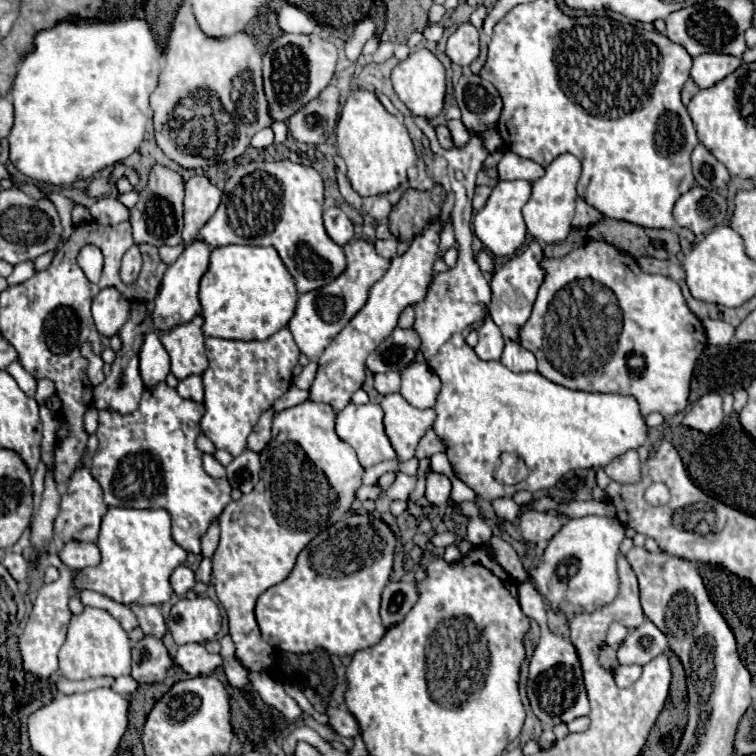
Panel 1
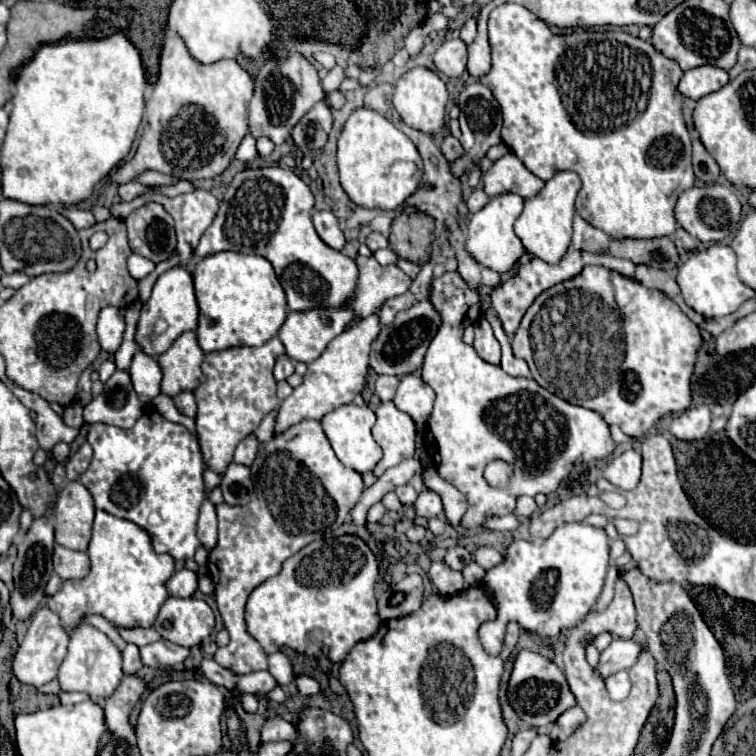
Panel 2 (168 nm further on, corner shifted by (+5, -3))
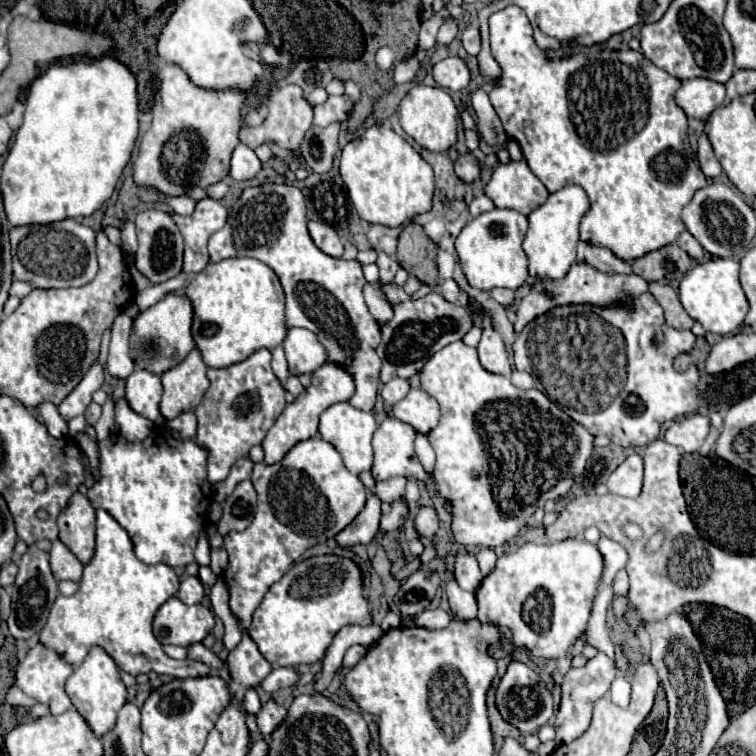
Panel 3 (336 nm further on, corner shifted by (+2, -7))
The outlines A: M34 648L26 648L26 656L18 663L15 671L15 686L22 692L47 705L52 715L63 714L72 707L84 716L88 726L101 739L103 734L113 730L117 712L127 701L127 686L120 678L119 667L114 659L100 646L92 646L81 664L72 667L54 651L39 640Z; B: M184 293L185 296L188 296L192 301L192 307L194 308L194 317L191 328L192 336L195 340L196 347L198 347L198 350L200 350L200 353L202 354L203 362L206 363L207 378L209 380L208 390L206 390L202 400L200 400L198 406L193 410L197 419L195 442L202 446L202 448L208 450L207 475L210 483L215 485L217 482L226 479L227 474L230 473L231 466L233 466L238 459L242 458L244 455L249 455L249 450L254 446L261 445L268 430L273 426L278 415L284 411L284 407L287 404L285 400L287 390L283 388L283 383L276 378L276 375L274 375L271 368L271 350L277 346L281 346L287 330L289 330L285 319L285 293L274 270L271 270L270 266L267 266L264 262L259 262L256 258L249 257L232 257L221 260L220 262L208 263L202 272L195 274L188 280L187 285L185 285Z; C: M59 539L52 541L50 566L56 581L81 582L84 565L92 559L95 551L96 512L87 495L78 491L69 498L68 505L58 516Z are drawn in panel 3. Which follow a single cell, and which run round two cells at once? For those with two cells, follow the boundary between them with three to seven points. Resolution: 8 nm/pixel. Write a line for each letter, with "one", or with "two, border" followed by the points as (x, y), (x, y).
A: two, border (73, 667), (64, 683), (64, 692), (73, 706)
B: two, border (270, 350), (266, 347), (258, 348), (240, 361), (221, 367), (207, 367)
C: two, border (58, 539), (71, 552), (83, 565)

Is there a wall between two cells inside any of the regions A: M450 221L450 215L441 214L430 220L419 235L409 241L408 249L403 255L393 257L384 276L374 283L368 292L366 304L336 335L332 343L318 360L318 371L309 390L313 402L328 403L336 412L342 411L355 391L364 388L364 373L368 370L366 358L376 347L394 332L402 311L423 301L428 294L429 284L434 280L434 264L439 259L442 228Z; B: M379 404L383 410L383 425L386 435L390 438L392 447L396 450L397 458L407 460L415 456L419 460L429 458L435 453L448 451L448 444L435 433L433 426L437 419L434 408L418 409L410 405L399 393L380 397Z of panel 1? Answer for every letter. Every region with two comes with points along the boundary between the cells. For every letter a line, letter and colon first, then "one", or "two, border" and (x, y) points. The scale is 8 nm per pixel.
A: one
B: two, border (432, 428), (416, 443), (415, 455)

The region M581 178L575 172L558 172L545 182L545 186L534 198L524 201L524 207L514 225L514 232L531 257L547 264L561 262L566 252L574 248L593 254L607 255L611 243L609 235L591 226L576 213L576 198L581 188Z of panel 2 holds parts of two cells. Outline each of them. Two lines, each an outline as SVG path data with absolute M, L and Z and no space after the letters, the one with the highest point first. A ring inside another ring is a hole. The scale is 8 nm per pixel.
M558 172L545 182L545 186L539 194L524 201L521 215L514 225L514 232L531 257L555 265L555 263L561 262L566 252L571 249L572 222L576 213L576 198L581 185L581 178L575 172Z
M577 213L573 218L572 227L571 248L593 254L607 255L611 238L603 230L591 226L589 222L585 222Z

